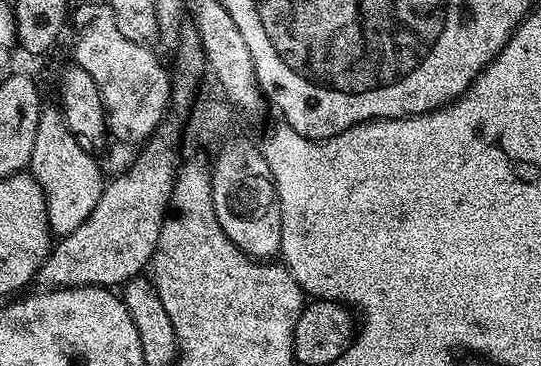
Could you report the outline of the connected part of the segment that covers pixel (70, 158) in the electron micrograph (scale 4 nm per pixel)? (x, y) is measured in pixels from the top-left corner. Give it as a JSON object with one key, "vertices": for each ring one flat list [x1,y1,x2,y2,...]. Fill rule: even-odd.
{"vertices":[[51,105,41,112,28,171,44,193,50,229,58,237,80,229,102,196,102,171,98,168,97,161,85,150,89,151,78,136,71,133,66,116,57,106]]}

